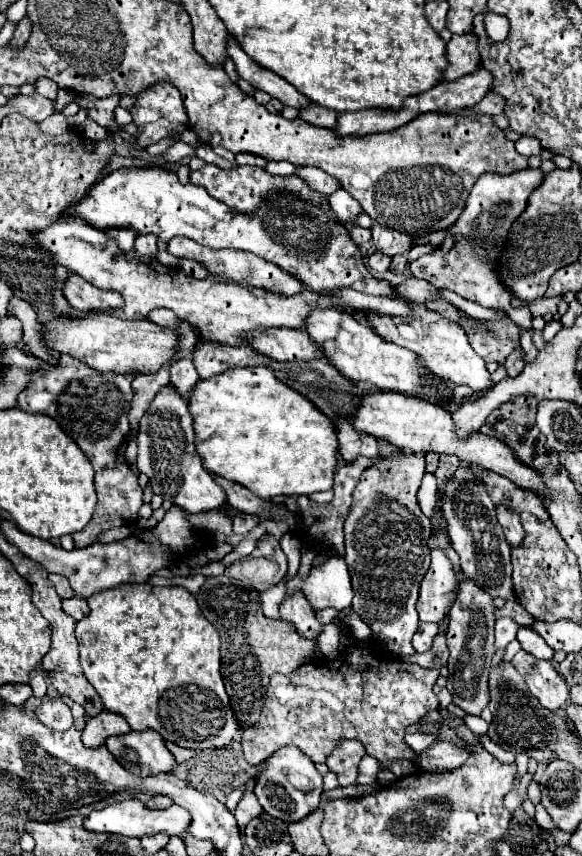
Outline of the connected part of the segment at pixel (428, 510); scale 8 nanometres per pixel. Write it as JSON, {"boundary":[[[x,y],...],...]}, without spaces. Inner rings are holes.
{"boundary":[[[425,473],[423,477],[423,483],[419,487],[419,505],[421,505],[421,511],[427,515],[427,517],[434,517],[435,511],[435,477],[433,473]]]}

